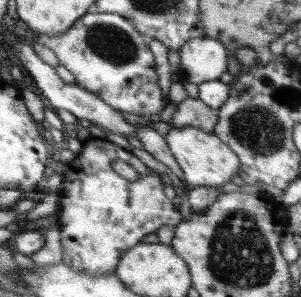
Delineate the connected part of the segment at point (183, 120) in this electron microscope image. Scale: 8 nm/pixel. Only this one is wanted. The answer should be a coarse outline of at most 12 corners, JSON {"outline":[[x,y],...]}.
{"outline":[[188,97],[177,104],[168,123],[213,133],[219,109]]}

